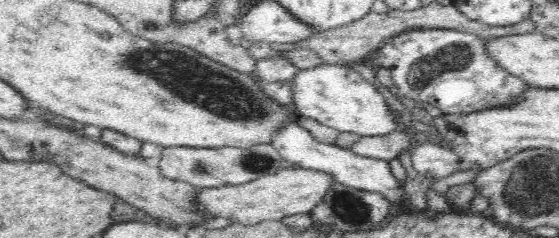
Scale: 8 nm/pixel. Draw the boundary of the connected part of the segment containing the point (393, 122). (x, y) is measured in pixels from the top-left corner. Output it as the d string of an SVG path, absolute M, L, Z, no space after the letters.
M325 64L301 69L291 80L296 115L309 117L322 125L360 136L384 136L400 129L397 115L385 97L350 66Z

